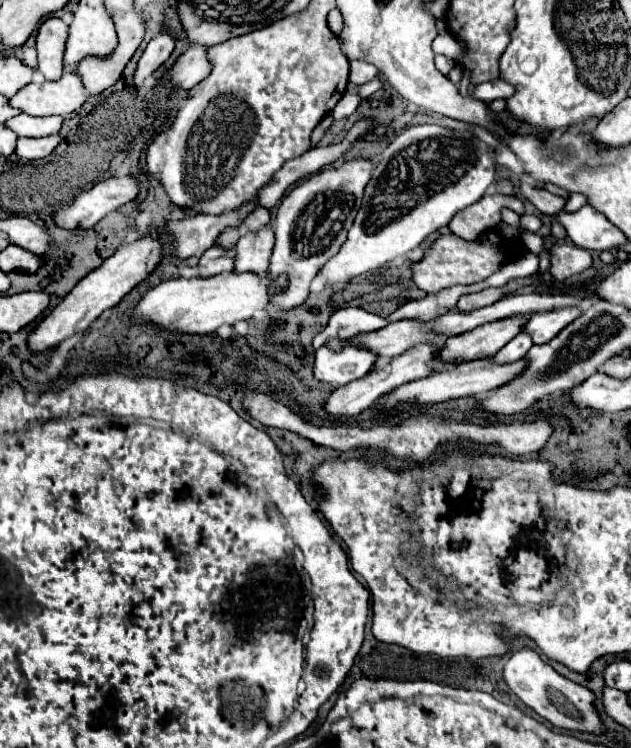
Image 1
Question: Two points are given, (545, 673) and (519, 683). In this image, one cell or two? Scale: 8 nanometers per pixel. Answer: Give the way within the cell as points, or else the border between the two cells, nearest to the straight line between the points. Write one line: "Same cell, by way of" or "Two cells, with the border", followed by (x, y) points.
Same cell, by way of (533, 681)

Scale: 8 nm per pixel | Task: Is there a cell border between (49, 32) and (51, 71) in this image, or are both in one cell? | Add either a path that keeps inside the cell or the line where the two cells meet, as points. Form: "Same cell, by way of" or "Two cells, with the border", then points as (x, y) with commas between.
Same cell, by way of (50, 52)

